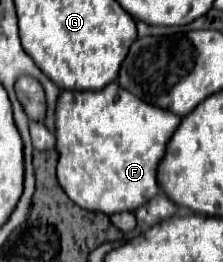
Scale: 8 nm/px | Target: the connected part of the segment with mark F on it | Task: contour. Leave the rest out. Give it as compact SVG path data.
M109 82L103 90L95 92L63 90L55 108L55 150L59 152L57 180L61 188L77 206L85 210L103 214L137 210L159 192L157 164L163 158L163 150L179 122L179 116L171 114L169 110L159 110L157 106L145 104L131 92L123 90L117 82Z

